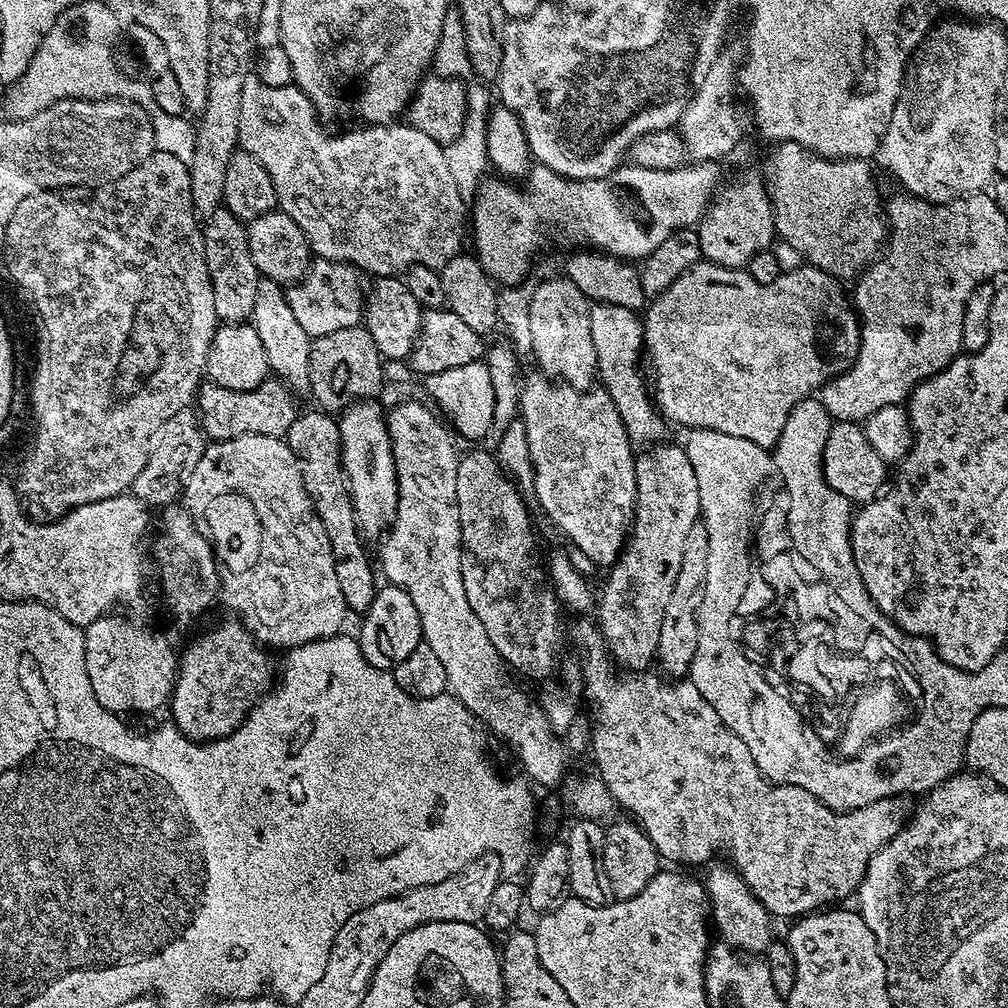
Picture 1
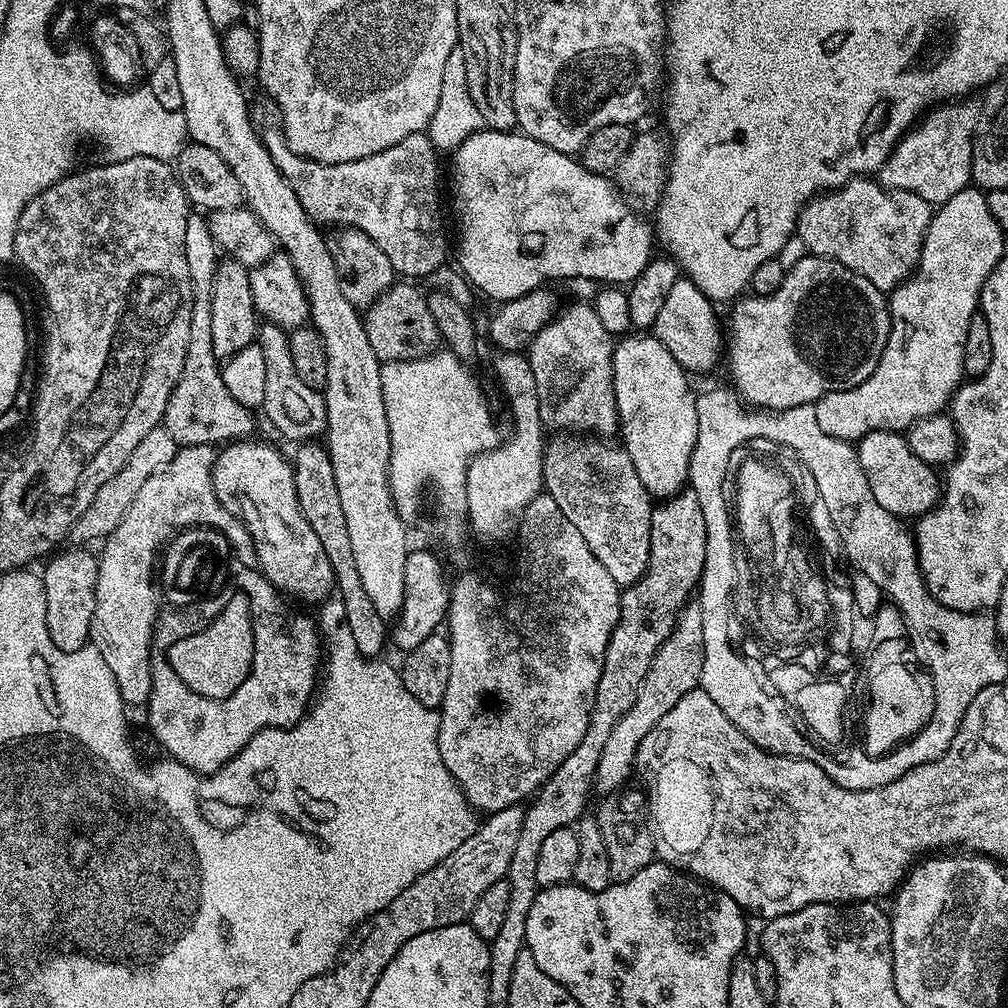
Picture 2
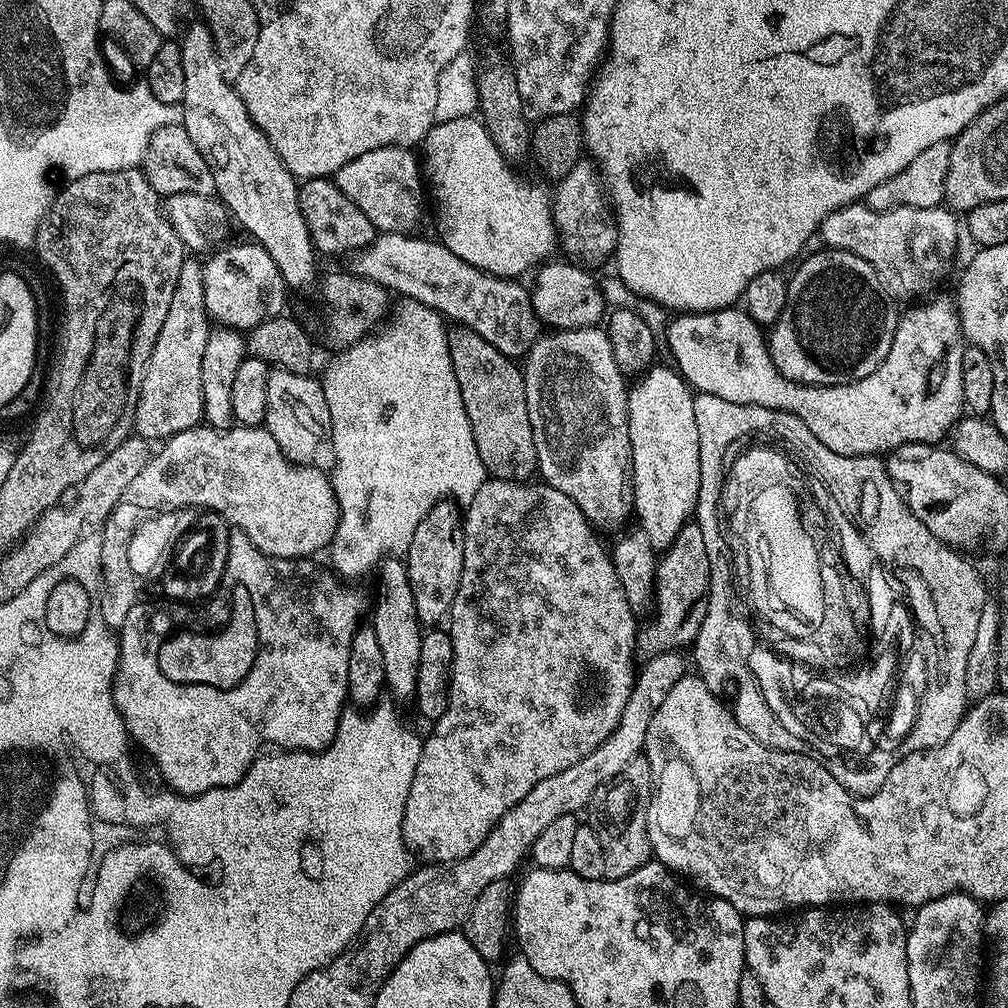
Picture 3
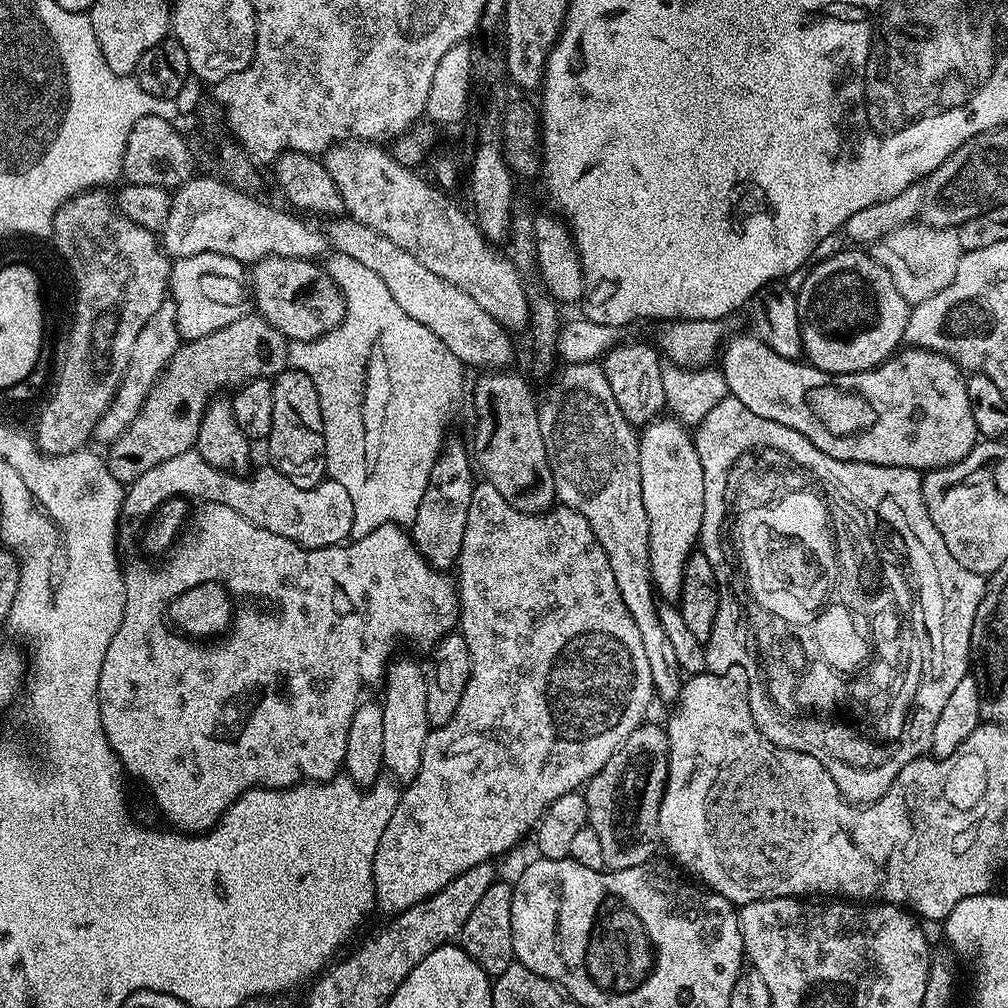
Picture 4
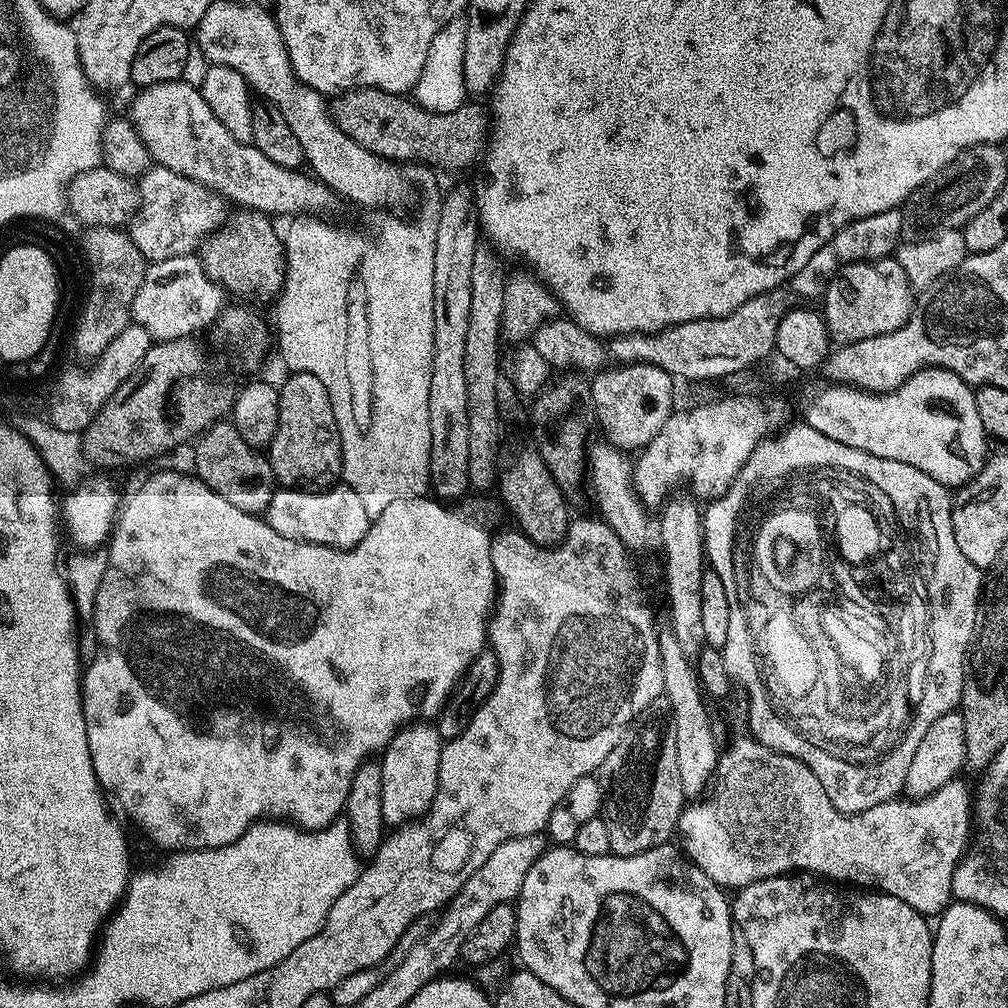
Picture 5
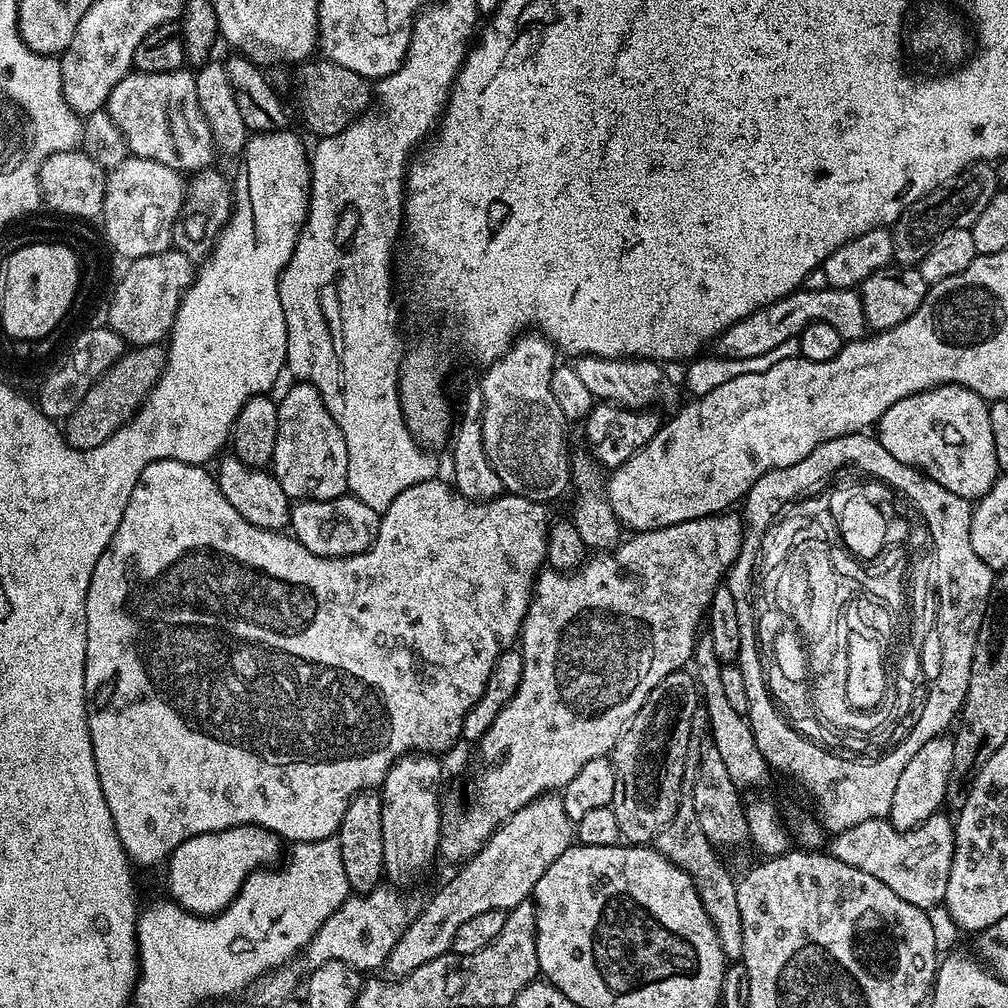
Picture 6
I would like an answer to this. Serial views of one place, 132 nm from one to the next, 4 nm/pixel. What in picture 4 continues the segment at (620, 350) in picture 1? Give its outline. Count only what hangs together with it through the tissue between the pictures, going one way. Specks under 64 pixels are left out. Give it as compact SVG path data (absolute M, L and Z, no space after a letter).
M657 418L639 433L640 473L642 474L642 506L646 506L646 518L650 522L650 570L652 587L664 602L679 601L683 592L682 578L686 562L692 557L700 538L704 513L704 487L702 486L702 462L691 431L676 418Z

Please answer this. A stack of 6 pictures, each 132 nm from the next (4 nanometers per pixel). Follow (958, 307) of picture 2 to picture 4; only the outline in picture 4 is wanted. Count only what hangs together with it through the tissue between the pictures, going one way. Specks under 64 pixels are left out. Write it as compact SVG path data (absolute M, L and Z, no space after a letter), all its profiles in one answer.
M905 347L888 357L884 363L868 372L851 372L838 374L837 372L823 372L812 367L807 362L786 362L784 360L732 360L732 385L727 395L738 398L738 402L748 400L746 410L750 414L758 414L758 418L766 418L770 422L782 422L790 426L790 430L798 430L798 434L806 434L822 454L830 454L830 458L839 460L853 460L863 464L877 464L878 466L894 466L895 468L914 468L917 470L935 470L947 468L957 464L968 455L970 449L978 443L978 433L974 426L974 414L970 414L970 398L966 398L965 373L956 367L956 363L948 357L930 352L926 348Z

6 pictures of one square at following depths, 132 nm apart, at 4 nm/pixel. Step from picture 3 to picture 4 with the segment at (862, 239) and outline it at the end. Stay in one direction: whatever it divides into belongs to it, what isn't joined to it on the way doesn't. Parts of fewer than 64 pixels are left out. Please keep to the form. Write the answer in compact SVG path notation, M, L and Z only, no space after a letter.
M913 222L898 226L898 230L877 240L871 245L870 255L886 269L890 278L894 278L898 294L902 294L910 306L915 306L926 302L926 298L934 298L938 290L954 282L962 253L955 228L935 228L923 222Z

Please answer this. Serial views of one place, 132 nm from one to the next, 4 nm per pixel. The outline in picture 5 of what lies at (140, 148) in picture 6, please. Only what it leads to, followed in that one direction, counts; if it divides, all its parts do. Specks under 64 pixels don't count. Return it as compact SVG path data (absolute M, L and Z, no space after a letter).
M181 78L141 88L132 100L131 124L145 144L149 157L157 165L193 179L225 201L233 200L241 209L271 214L273 217L284 216L287 212L292 216L318 212L321 211L320 208L329 204L332 198L330 188L315 177L307 173L302 174L303 171L283 168L278 166L278 162L270 162L270 158L266 158L266 154L262 154L262 150L258 150L255 144L238 142L238 138L234 138L234 134L230 134L230 130L226 130L226 126L222 126L218 118L214 118L214 110L206 106L206 98L202 98L199 87L195 83L187 84L186 81L187 79Z

